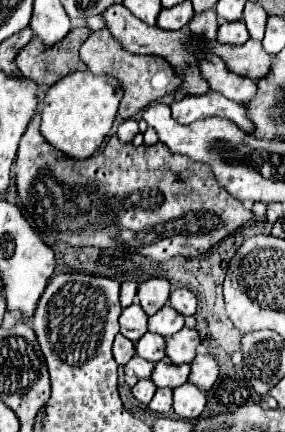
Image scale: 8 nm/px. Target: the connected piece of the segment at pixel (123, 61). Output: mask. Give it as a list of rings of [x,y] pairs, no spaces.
[[[97,30],[97,32],[89,34],[89,38],[81,46],[81,60],[87,64],[87,68],[93,74],[111,74],[123,82],[125,96],[119,104],[119,116],[123,120],[133,118],[135,114],[139,114],[143,108],[147,108],[151,102],[163,98],[165,94],[173,94],[181,84],[181,76],[177,76],[177,72],[165,58],[153,56],[153,54],[139,56],[139,54],[123,52],[121,46],[111,40],[107,30]]]

